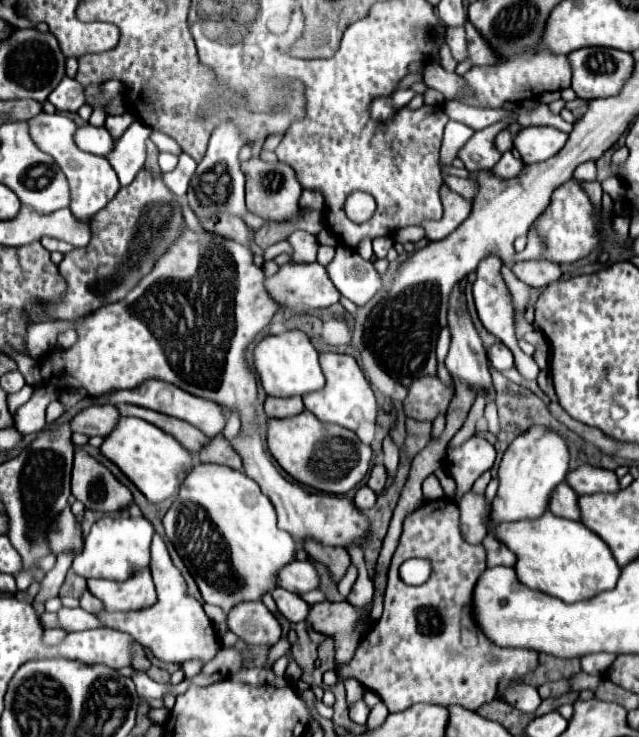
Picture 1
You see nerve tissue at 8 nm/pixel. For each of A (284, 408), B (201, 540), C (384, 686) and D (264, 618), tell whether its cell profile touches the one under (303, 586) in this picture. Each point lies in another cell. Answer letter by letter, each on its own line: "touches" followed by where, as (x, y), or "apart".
A: apart
B: touches (282, 569)
C: apart
D: apart

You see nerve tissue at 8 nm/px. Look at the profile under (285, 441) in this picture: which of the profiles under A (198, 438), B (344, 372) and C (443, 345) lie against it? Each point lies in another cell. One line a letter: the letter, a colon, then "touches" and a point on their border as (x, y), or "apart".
A: apart
B: touches (328, 422)
C: apart

